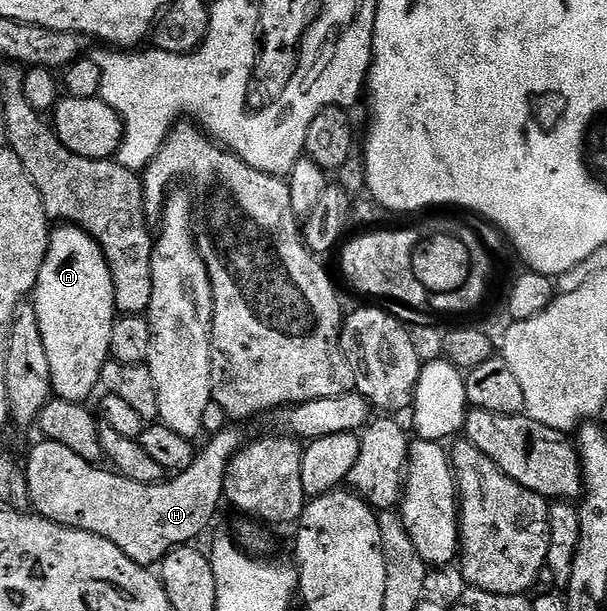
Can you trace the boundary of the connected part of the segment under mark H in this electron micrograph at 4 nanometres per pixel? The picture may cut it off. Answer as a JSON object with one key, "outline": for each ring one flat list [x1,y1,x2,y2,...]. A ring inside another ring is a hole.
{"outline":[[224,426,220,432,214,433,204,448,195,453,195,460,184,472,164,478,157,484,133,482,120,476,118,472,107,466,90,464,81,454,73,454,69,446,61,446,61,442,40,439,40,444,25,459,27,481,29,482,29,498,31,508,38,515,52,520,54,524,63,524,66,528,76,528,97,534,117,546,133,562,144,566,158,565,166,552,174,548,182,548,195,542,195,539,211,524,211,519,219,512,219,503,224,503,223,483,231,459,235,457,245,437,238,432,238,427]]}

